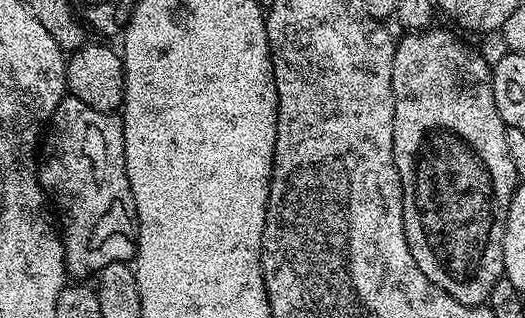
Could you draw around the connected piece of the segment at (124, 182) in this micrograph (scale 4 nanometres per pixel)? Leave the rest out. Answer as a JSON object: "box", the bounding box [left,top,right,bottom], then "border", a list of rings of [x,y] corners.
{"box":[37,94,137,281],"border":[[[66,94],[65,98],[59,101],[59,105],[55,109],[51,126],[48,128],[47,134],[43,139],[43,146],[39,151],[39,162],[37,164],[37,176],[41,182],[41,189],[46,196],[55,204],[59,210],[65,214],[65,227],[63,223],[63,238],[65,240],[65,270],[70,276],[73,275],[74,280],[85,281],[88,277],[96,276],[97,272],[102,271],[107,265],[112,263],[129,263],[136,260],[137,257],[137,210],[135,209],[135,201],[131,193],[131,185],[127,177],[127,165],[125,164],[125,146],[123,145],[123,125],[120,118],[116,114],[100,111],[99,109],[91,109],[91,105],[83,105],[83,101],[79,101],[79,97]]]}

